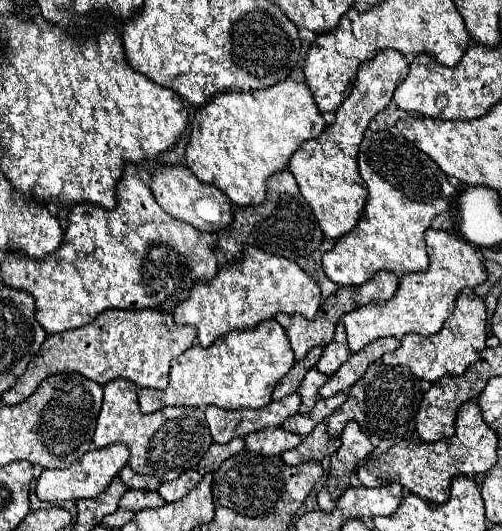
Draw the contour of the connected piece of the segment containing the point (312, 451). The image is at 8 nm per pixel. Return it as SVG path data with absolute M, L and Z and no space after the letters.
M318 423L316 429L302 439L302 443L296 449L284 451L282 459L286 465L296 467L304 461L322 461L324 457L330 457L340 447L338 437L330 437L326 433L326 423Z

